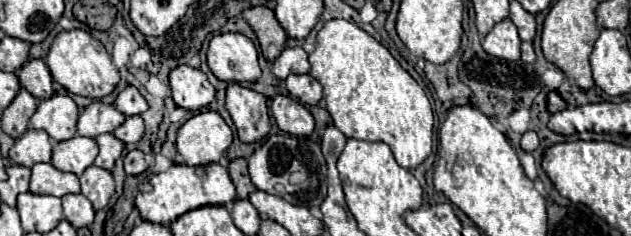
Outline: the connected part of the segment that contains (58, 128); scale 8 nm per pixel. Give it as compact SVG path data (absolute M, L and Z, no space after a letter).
M55 92L51 98L45 98L39 102L35 114L29 120L29 126L33 128L41 128L45 130L53 140L61 142L61 140L69 140L77 134L77 104L73 102L73 98L69 94L59 94Z

